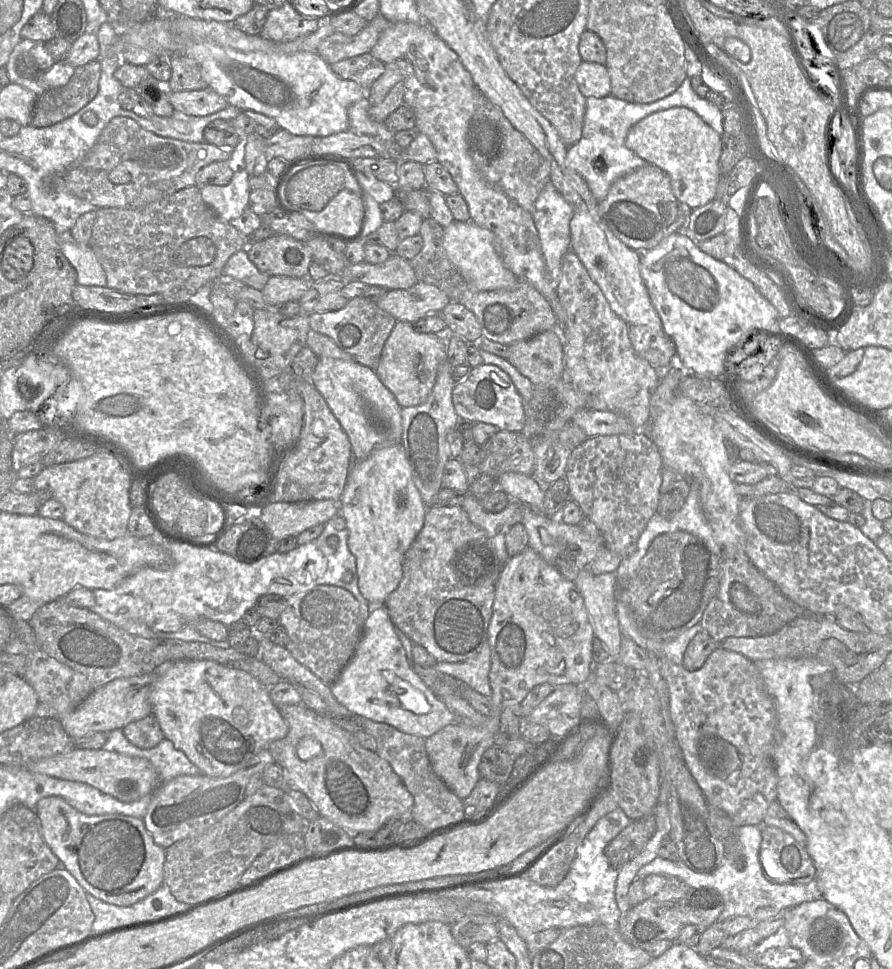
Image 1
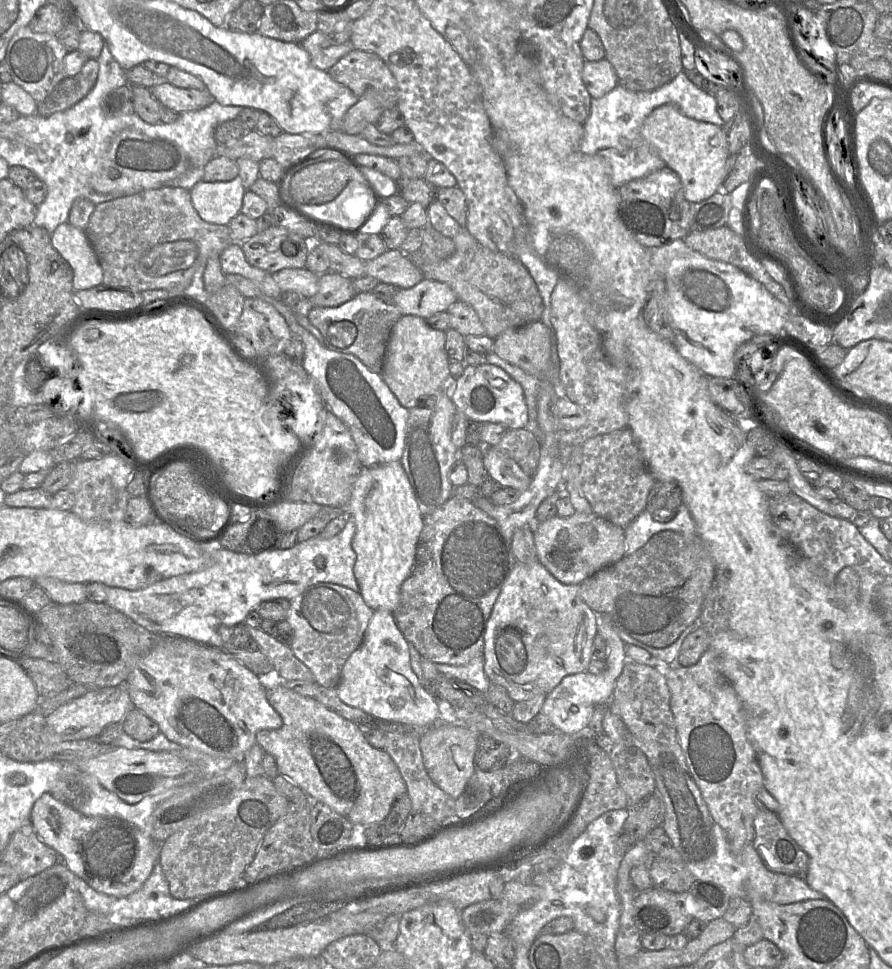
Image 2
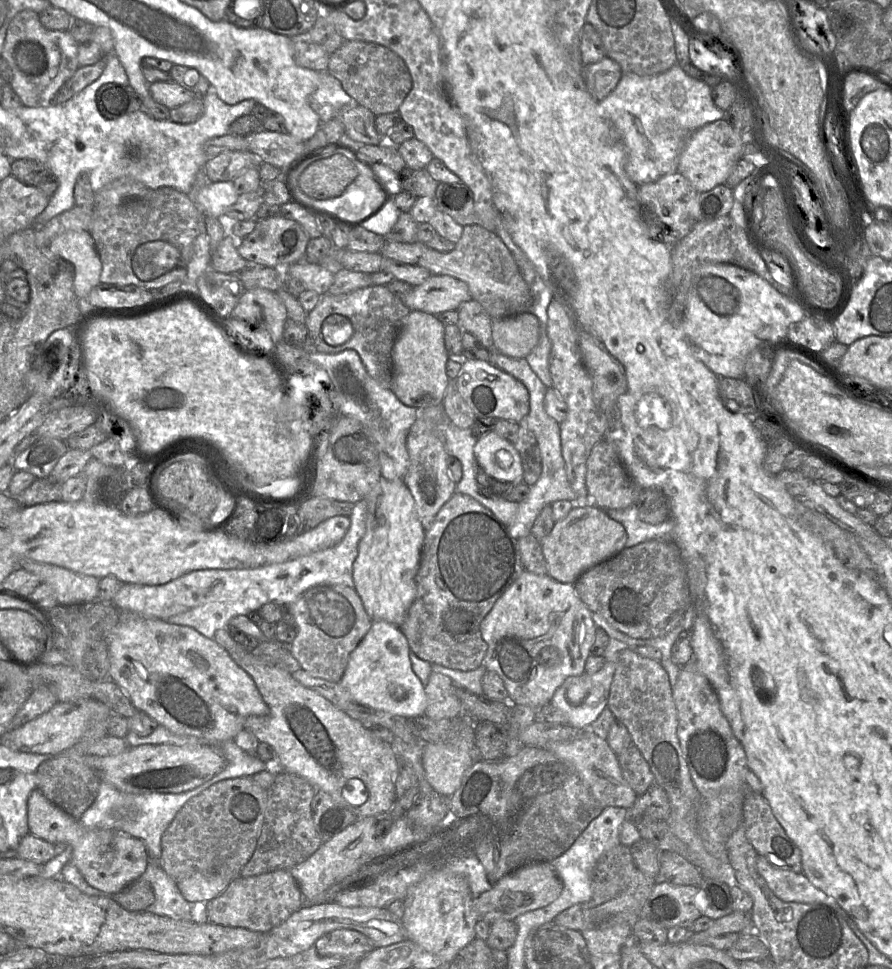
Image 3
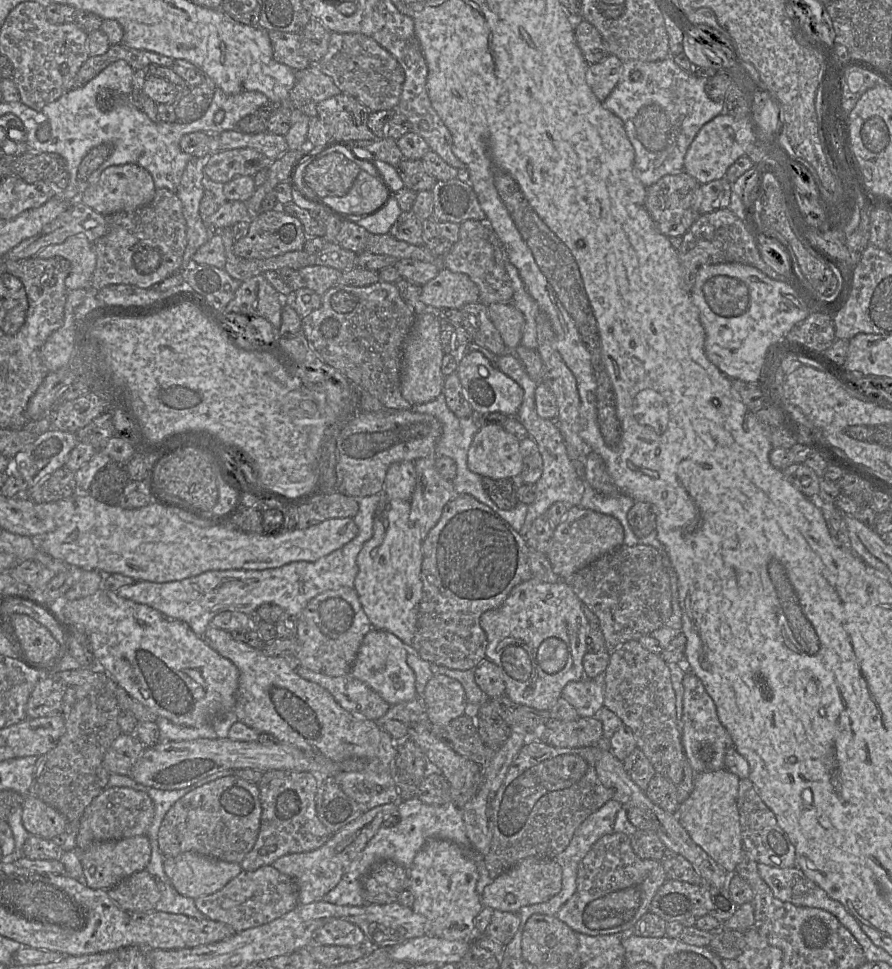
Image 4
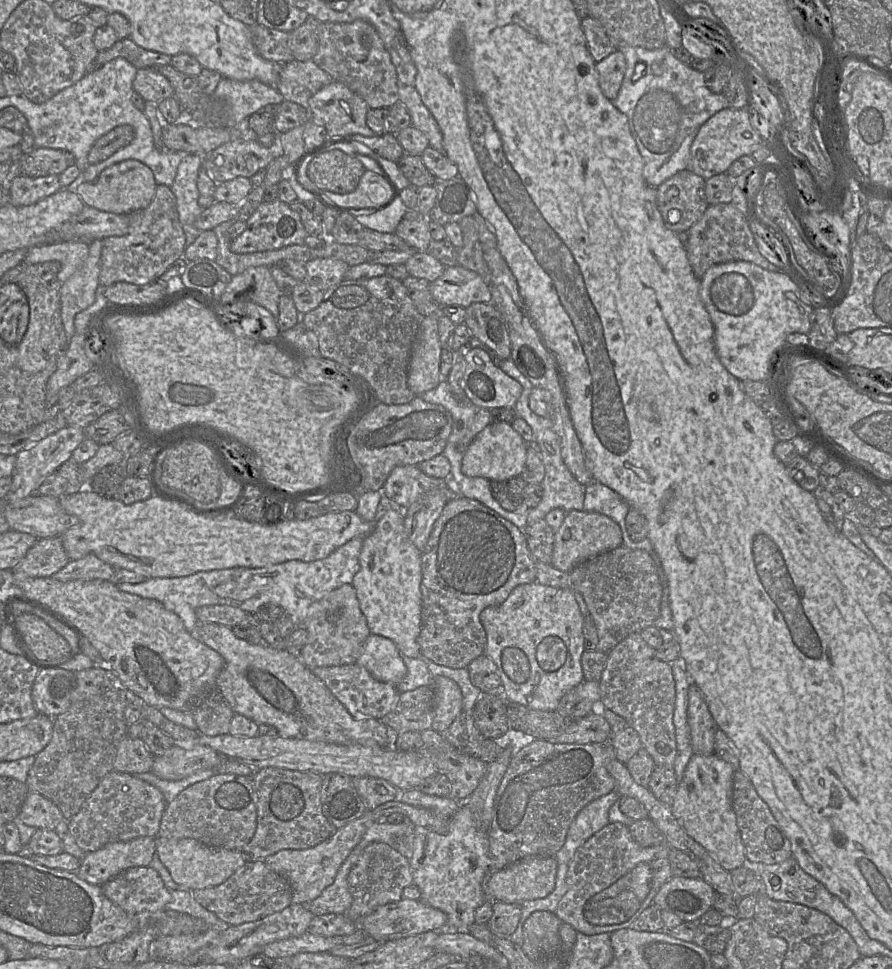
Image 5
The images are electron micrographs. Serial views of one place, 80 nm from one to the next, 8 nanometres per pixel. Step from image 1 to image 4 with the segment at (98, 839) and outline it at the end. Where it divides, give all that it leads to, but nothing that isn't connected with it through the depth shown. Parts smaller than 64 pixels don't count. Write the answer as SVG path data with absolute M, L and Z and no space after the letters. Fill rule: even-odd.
M27 794L22 804L22 824L30 835L54 839L67 830L69 822L57 809ZM146 835L96 842L86 850L81 851L85 882L88 887L93 889L108 890L126 877L146 870L150 859L151 845Z

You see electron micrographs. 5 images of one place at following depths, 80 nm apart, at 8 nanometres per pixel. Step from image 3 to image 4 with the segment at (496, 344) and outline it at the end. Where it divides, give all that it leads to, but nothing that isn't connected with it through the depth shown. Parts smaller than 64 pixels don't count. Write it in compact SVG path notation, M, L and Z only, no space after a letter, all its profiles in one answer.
M494 303L488 306L488 315L499 331L508 351L513 352L523 336L525 319L513 304Z

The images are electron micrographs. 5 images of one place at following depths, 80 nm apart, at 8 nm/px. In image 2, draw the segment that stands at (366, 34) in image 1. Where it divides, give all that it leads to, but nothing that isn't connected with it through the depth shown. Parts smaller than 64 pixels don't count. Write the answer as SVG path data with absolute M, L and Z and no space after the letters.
M319 31L310 34L300 44L309 53L312 64L324 71L328 71L342 57L355 49L350 41L337 44Z

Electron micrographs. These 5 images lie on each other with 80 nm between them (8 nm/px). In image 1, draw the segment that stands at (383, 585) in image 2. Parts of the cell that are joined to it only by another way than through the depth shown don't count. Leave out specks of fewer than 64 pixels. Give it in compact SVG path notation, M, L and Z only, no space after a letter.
M402 443L375 449L367 458L353 462L339 500L339 514L346 522L348 548L356 558L358 587L370 603L385 603L403 576L406 551L424 525L426 505L415 486Z

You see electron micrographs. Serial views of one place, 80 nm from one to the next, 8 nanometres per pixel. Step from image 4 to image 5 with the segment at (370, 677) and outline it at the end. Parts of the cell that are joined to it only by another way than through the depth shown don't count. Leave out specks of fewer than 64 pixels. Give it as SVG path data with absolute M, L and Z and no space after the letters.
M370 634L357 662L378 681L398 685L407 668L397 645L383 636Z

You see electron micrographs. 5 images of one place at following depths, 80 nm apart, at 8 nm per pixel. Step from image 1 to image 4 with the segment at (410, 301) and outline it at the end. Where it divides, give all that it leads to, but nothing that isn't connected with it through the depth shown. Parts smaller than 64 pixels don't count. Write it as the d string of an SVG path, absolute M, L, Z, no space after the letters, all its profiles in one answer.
M441 268L437 276L422 286L421 301L429 310L441 311L448 308L462 309L466 304L479 302L478 286L463 273Z

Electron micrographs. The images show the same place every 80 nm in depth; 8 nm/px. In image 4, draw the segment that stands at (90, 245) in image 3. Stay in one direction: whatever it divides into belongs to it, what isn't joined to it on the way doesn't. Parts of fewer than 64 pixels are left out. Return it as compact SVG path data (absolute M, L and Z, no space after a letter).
M72 236L60 244L42 248L35 257L49 259L61 257L70 262L70 272L65 279L67 290L90 289L96 267L94 245L85 236Z

